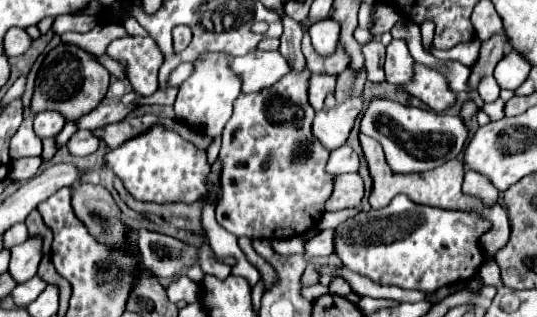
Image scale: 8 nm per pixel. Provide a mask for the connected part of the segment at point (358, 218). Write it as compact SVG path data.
M397 195L387 207L359 211L353 219L343 221L335 229L335 255L341 263L359 275L365 275L381 285L399 285L405 289L421 289L421 291L435 291L441 285L455 285L465 283L477 275L483 253L477 245L479 235L489 229L489 223L473 213L463 211L447 211L427 205L413 203L407 195Z

